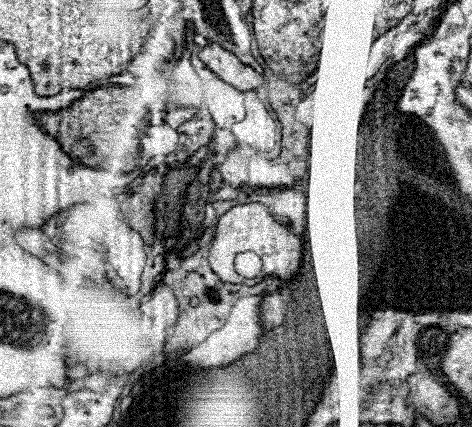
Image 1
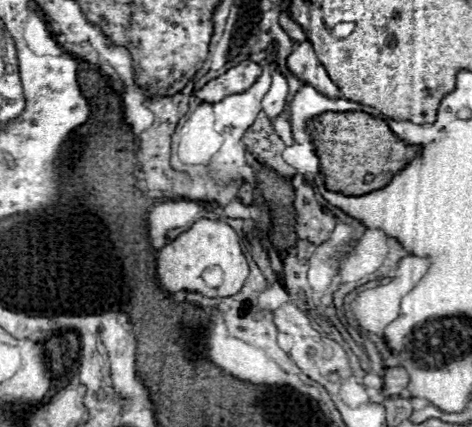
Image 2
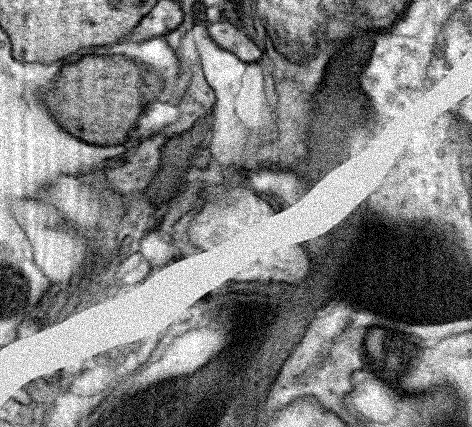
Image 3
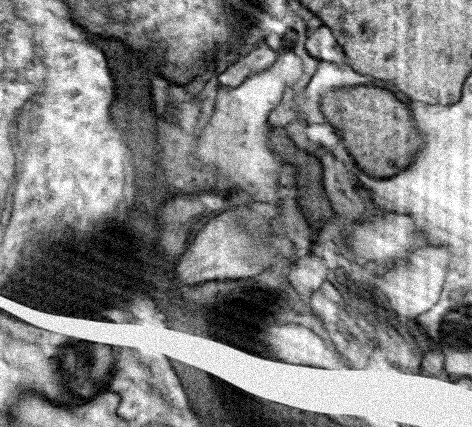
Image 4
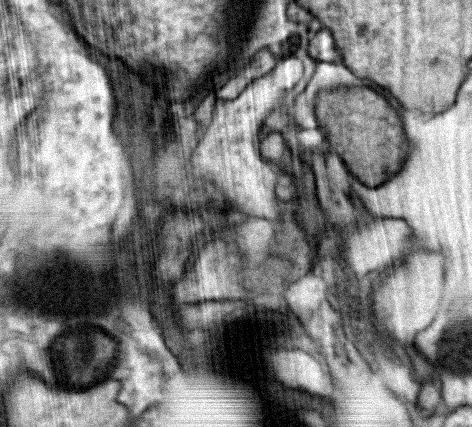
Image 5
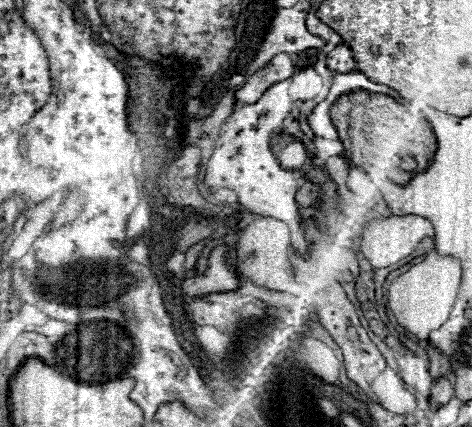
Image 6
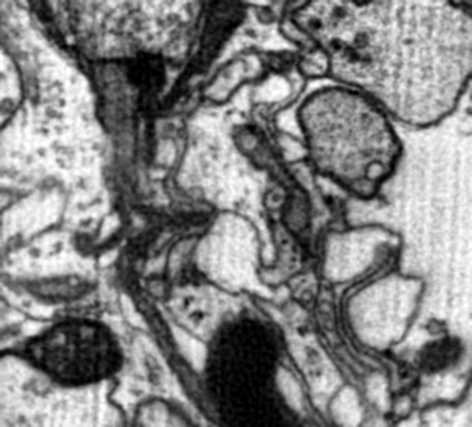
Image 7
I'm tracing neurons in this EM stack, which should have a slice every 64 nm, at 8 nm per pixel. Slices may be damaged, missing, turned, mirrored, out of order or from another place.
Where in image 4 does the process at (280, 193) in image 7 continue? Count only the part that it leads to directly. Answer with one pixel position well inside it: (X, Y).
(288, 175)

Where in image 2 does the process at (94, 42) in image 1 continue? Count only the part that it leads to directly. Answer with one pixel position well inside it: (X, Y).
(411, 33)

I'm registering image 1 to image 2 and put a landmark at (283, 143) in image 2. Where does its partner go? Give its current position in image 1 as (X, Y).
(180, 129)

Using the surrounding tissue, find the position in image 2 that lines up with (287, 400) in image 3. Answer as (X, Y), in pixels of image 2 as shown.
(139, 422)

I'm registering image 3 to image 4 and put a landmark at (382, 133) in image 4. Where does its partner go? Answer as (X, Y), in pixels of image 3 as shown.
(96, 99)

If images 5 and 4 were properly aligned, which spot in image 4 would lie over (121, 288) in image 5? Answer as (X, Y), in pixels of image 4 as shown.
(124, 277)

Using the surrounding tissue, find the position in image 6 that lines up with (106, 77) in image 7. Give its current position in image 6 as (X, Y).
(135, 73)

